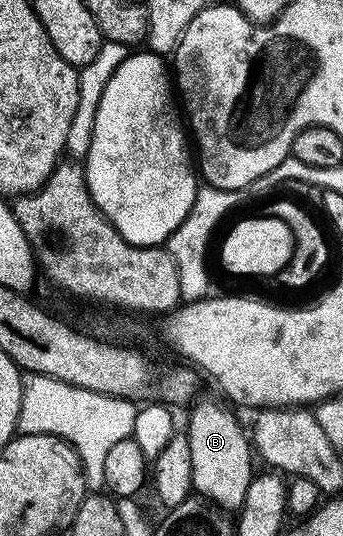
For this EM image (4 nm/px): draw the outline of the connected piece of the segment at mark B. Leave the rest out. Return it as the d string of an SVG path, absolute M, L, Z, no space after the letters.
M201 397L191 407L193 412L189 415L187 428L191 445L191 481L193 491L200 498L208 499L226 513L233 513L240 509L247 497L247 489L255 474L255 452L246 428L244 431L237 420L238 412L217 399Z

